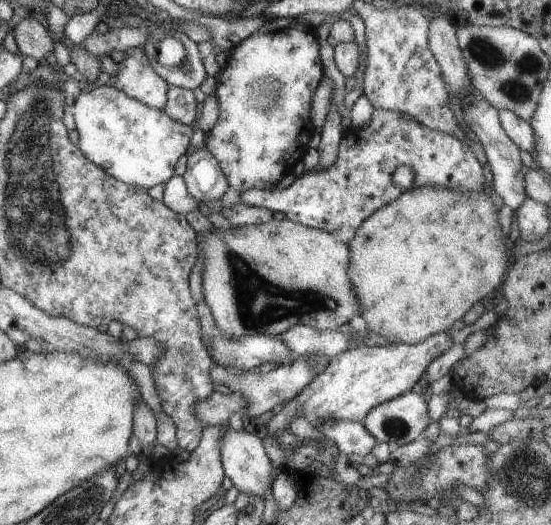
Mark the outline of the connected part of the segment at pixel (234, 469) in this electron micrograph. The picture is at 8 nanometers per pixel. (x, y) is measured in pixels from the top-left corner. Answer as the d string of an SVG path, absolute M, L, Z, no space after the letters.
M229 425L222 433L220 441L220 458L224 474L230 478L229 484L235 486L239 492L245 492L266 500L265 494L272 485L271 460L263 448L263 440L255 437L247 430L236 431Z

